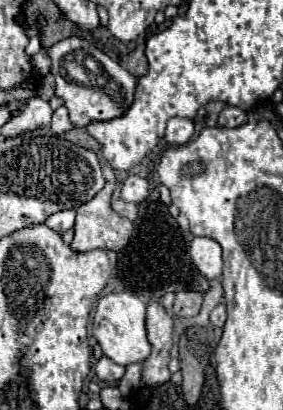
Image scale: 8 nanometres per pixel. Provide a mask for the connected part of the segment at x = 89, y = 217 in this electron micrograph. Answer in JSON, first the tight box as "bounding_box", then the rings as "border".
{"bounding_box":[72,183,132,251],"border":[[[106,183],[104,189],[88,203],[78,207],[76,235],[72,241],[74,251],[92,249],[124,249],[132,235],[132,221],[118,215],[110,207],[114,183]]]}

